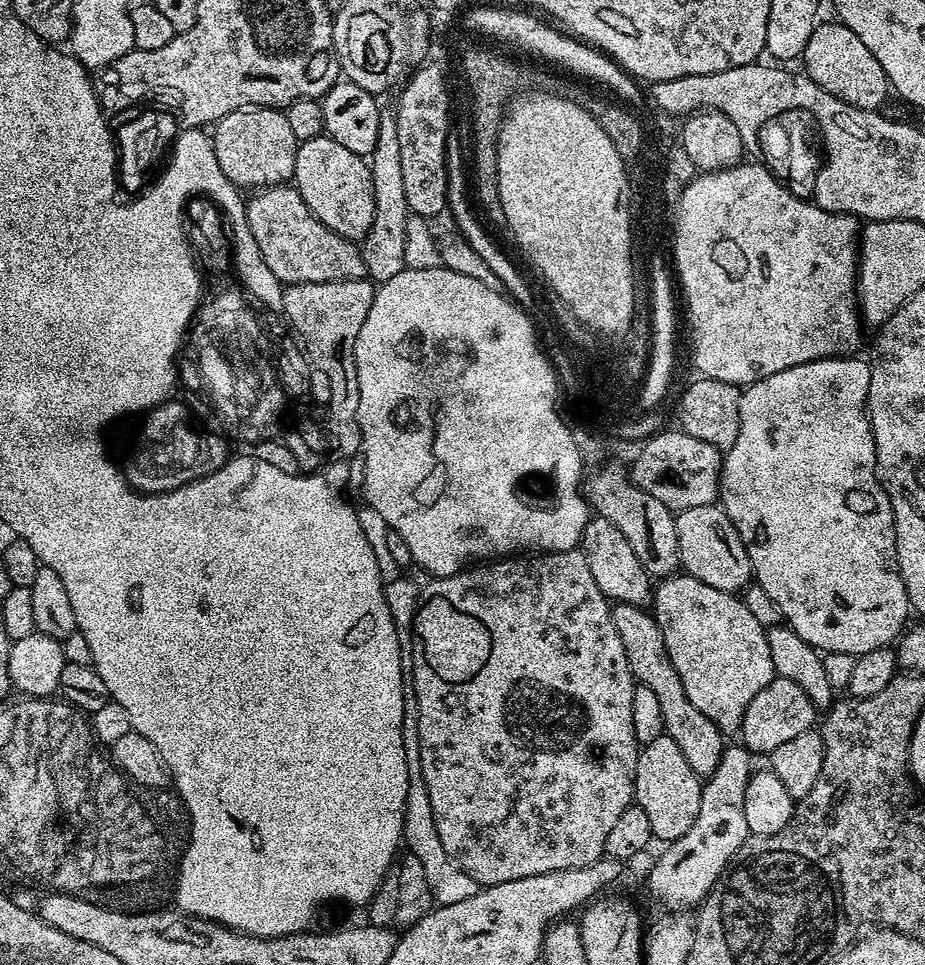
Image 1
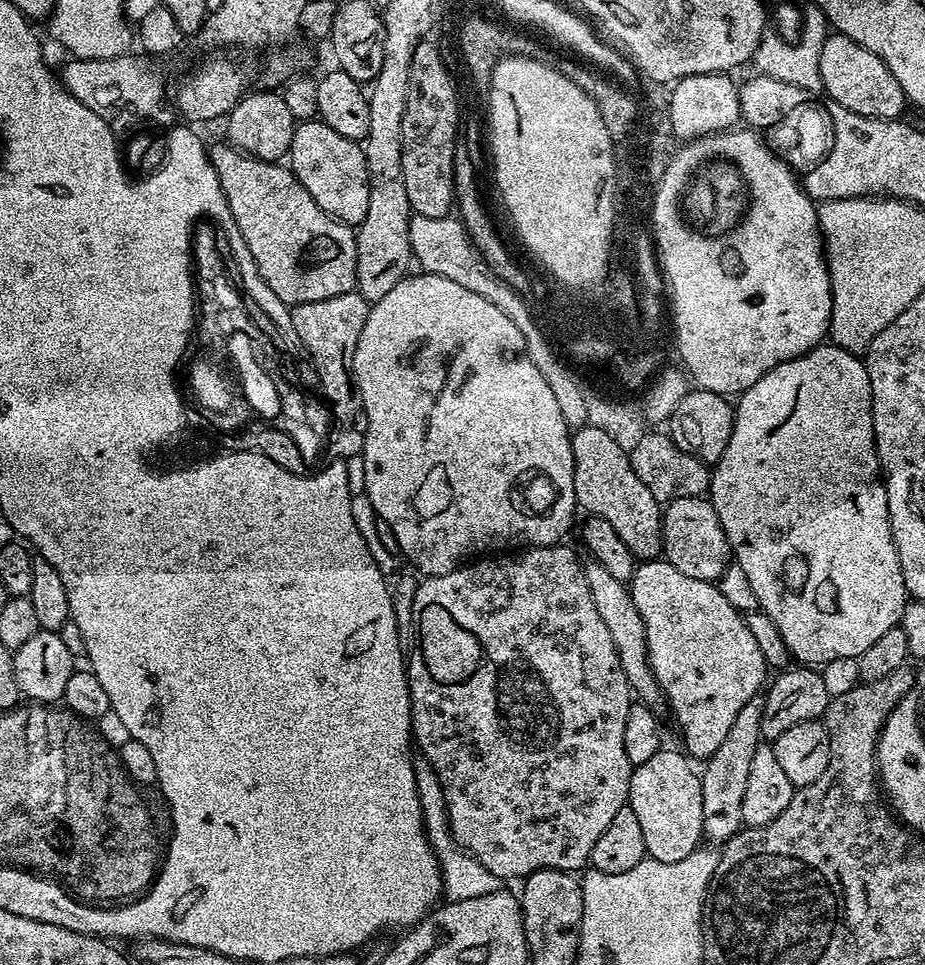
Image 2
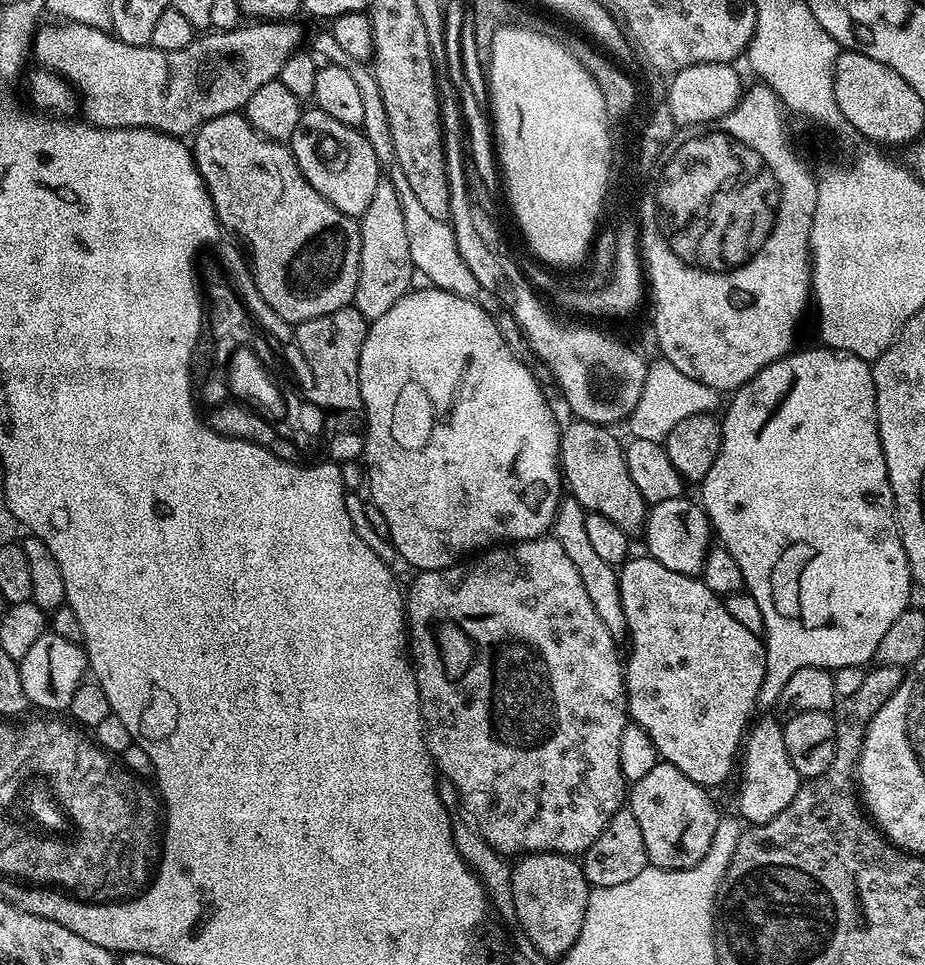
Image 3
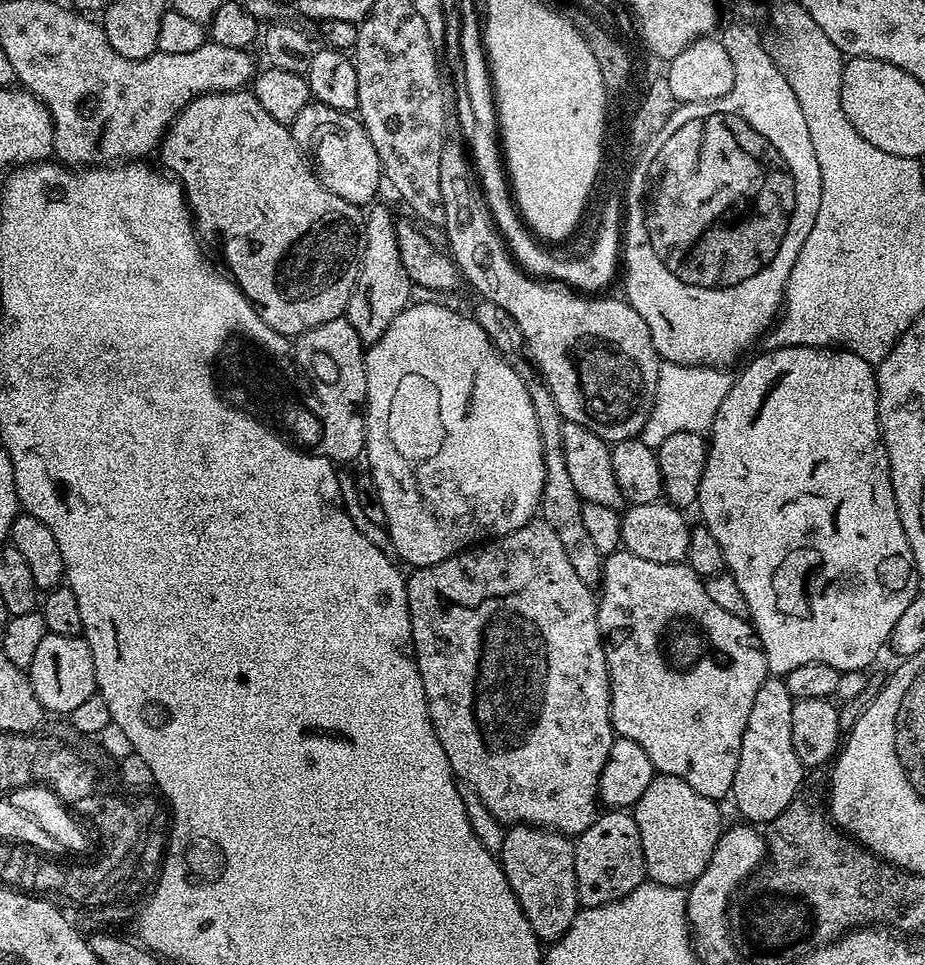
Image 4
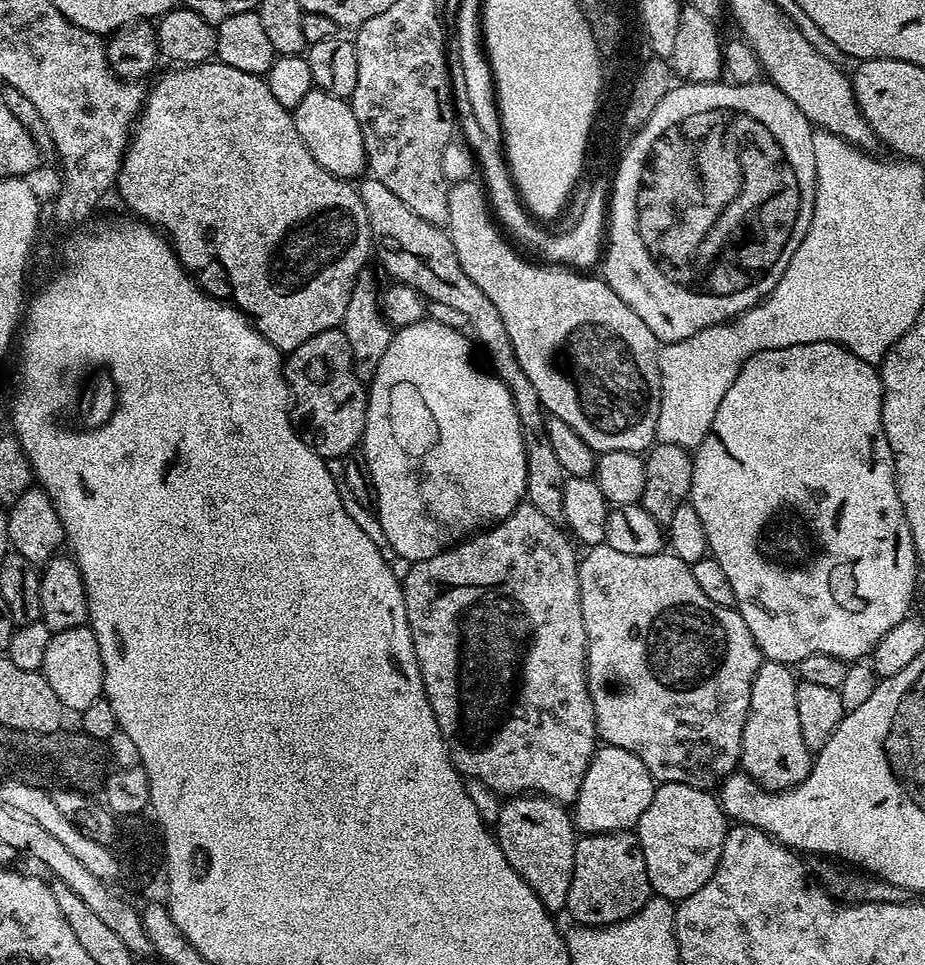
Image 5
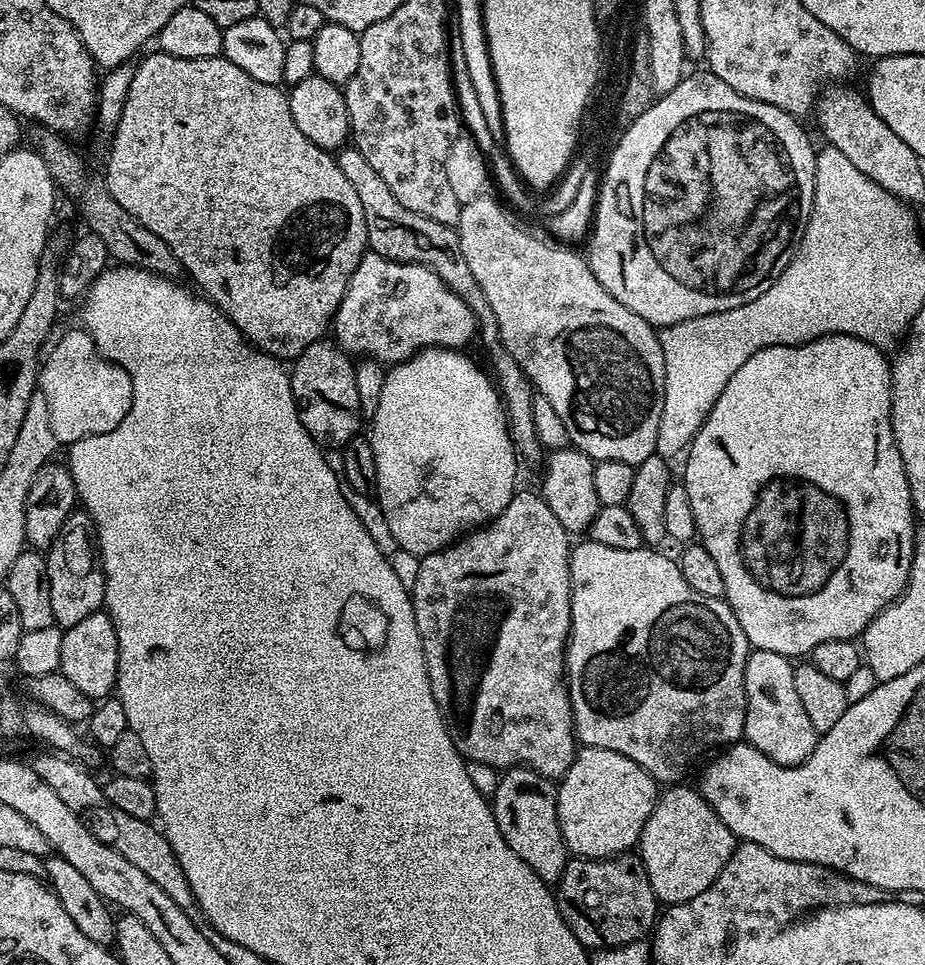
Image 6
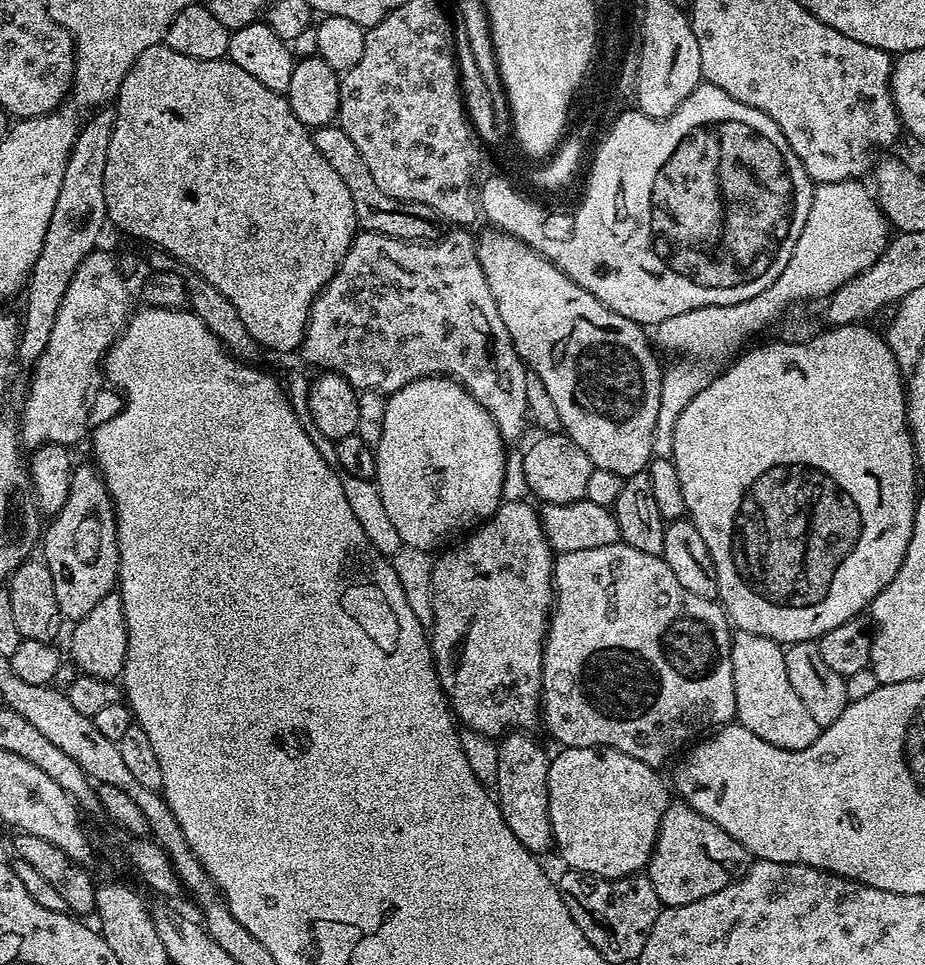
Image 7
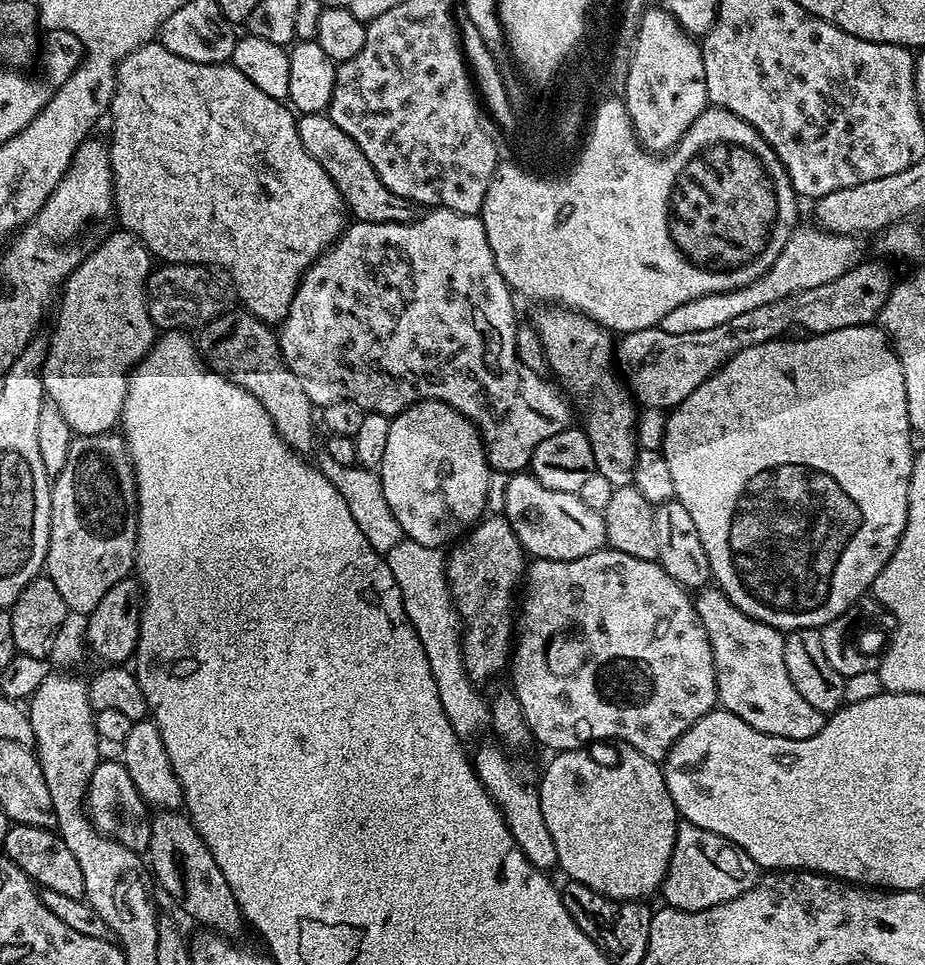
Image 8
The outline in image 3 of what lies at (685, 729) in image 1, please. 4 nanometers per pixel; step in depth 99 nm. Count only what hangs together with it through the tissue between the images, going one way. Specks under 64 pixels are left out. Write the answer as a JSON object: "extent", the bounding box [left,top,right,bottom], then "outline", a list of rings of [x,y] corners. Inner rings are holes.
{"extent":[550,494,628,638],"outline":[[[570,494],[565,495],[556,511],[550,534],[561,544],[562,550],[566,550],[570,562],[574,562],[578,574],[582,577],[582,587],[586,589],[586,595],[590,597],[590,603],[593,604],[594,610],[598,613],[598,618],[602,618],[602,622],[606,622],[606,630],[610,630],[612,636],[620,638],[628,630],[626,614],[622,610],[620,577],[617,569],[610,562],[605,562],[594,551],[594,546],[590,543],[590,537],[586,534],[587,517],[588,513],[584,511],[583,506]]]}

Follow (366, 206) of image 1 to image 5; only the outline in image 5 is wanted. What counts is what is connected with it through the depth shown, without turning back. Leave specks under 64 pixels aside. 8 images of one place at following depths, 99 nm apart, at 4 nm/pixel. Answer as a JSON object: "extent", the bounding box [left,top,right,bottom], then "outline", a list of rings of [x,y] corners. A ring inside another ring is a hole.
{"extent":[292,86,368,182],"outline":[[[313,86],[310,94],[298,102],[292,117],[298,126],[298,134],[302,134],[306,150],[314,154],[314,162],[318,162],[322,170],[349,182],[355,181],[361,175],[360,171],[365,171],[368,159],[362,142],[362,129],[358,127],[358,118],[354,118],[354,110],[345,97],[323,92]]]}

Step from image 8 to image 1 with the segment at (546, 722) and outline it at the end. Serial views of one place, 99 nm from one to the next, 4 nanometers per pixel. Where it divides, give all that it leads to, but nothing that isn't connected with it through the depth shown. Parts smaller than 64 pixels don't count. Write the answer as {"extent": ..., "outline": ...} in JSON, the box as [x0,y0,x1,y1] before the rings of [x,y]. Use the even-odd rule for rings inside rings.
{"extent":[650,574,774,734],"outline":[[[673,574],[663,577],[655,585],[650,601],[650,611],[662,630],[662,638],[666,642],[666,654],[670,658],[674,670],[678,670],[678,678],[682,678],[682,690],[686,690],[686,698],[690,698],[690,702],[694,702],[694,706],[698,710],[702,710],[702,714],[706,714],[706,718],[710,718],[710,722],[714,722],[721,732],[725,734],[735,733],[746,714],[746,706],[750,706],[754,694],[758,694],[758,690],[765,688],[774,678],[774,662],[770,662],[770,644],[767,631],[751,616],[750,610],[746,610],[743,599],[737,593],[714,590],[714,586],[706,586],[706,582],[698,582],[698,578],[687,574]]]}

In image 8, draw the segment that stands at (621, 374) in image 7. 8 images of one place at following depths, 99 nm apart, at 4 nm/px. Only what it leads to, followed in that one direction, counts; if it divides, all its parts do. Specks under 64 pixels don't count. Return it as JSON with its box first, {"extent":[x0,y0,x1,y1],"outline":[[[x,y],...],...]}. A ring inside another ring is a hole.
{"extent":[534,306,638,488],"outline":[[[563,306],[541,308],[544,309],[534,320],[534,327],[544,347],[547,371],[553,372],[551,375],[574,401],[579,415],[580,412],[584,415],[582,427],[592,443],[596,471],[602,474],[602,478],[607,478],[613,488],[631,484],[638,451],[638,404],[614,367],[613,333],[581,312],[573,312]]]}

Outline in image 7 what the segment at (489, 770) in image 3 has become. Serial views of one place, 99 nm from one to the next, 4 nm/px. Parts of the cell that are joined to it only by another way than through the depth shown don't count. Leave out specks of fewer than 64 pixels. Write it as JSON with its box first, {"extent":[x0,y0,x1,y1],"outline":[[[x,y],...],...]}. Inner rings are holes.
{"extent":[430,498,554,738],"outline":[[[508,498],[497,508],[491,518],[483,521],[471,534],[465,535],[459,542],[453,543],[447,550],[435,557],[432,566],[432,622],[430,625],[430,643],[432,645],[432,663],[434,675],[440,679],[441,693],[446,697],[455,719],[469,732],[477,732],[483,736],[500,738],[509,730],[524,730],[527,724],[537,723],[542,712],[542,662],[544,661],[544,638],[548,635],[550,609],[554,604],[554,585],[552,583],[552,566],[554,553],[548,545],[544,527],[540,524],[540,513],[534,507],[523,504],[520,498]]]}

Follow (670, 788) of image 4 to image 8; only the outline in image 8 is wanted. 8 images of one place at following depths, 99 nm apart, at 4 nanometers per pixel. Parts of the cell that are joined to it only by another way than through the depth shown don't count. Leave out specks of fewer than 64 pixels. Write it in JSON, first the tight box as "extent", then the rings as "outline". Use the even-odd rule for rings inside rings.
{"extent":[663,822,761,912],"outline":[[[680,822],[676,826],[670,866],[664,875],[663,903],[667,907],[677,908],[679,912],[706,910],[746,894],[746,890],[753,888],[761,875],[761,869],[757,868],[754,858],[750,858],[750,854],[743,852],[734,842],[722,838],[722,834]]]}

